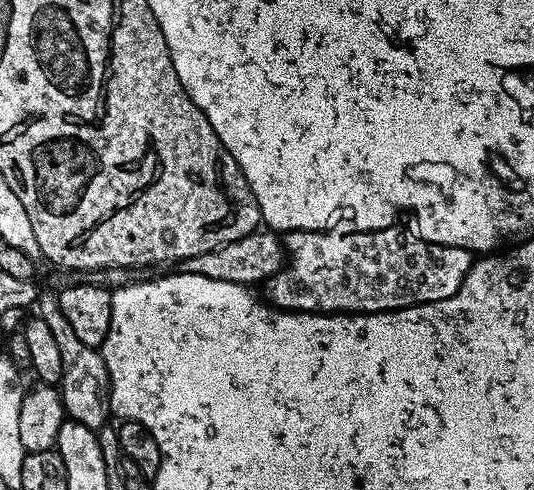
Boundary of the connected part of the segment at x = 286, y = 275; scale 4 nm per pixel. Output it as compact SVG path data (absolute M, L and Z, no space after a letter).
M402 228L370 229L368 233L325 233L323 231L305 231L298 229L286 234L282 238L283 248L286 253L286 261L282 269L279 269L274 277L265 282L267 294L266 300L277 309L293 313L388 313L391 309L404 309L410 305L424 305L441 299L449 299L449 295L457 295L461 283L465 283L465 275L469 275L473 264L471 250L456 245L438 245L432 241L422 241L419 237L408 235Z

